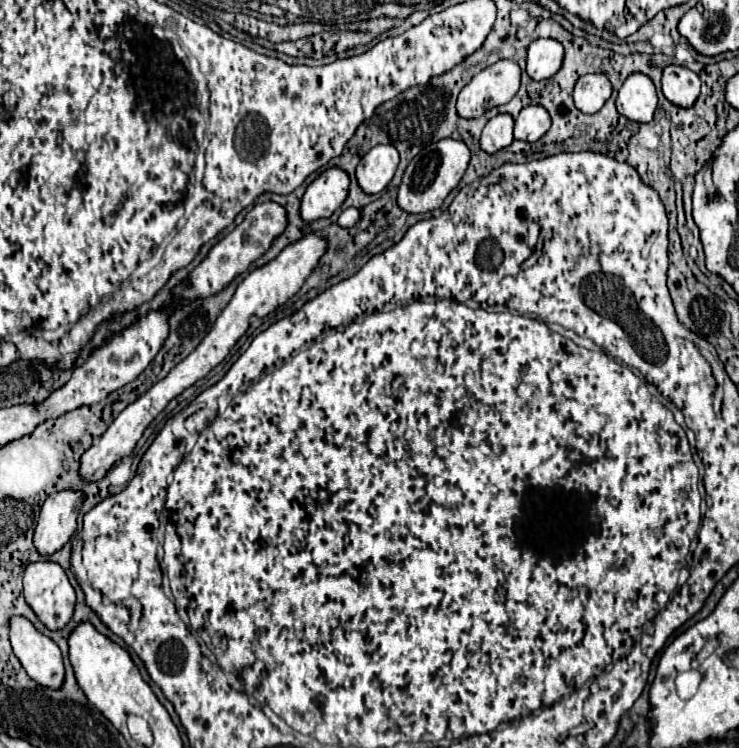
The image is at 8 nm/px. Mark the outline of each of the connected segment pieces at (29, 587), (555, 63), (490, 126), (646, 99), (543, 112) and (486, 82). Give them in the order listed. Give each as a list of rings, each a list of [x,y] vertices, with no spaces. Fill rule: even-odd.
[[[37,561],[29,563],[23,575],[23,593],[29,603],[29,607],[35,611],[35,615],[49,627],[49,629],[61,629],[67,625],[67,621],[73,615],[75,607],[75,589],[71,587],[67,573],[59,563],[53,561]]]
[[[535,39],[527,53],[527,75],[533,81],[553,77],[563,63],[563,45],[555,39]]]
[[[495,115],[489,119],[481,133],[481,149],[489,155],[509,147],[513,143],[513,117],[511,115]]]
[[[643,73],[629,75],[617,95],[617,111],[637,123],[649,123],[657,109],[657,91]]]
[[[529,105],[521,109],[519,117],[515,119],[515,139],[519,141],[537,141],[541,139],[551,127],[551,117],[545,107]]]
[[[497,61],[477,73],[457,97],[457,113],[463,119],[481,117],[487,107],[499,107],[511,101],[519,89],[521,67],[515,61]]]

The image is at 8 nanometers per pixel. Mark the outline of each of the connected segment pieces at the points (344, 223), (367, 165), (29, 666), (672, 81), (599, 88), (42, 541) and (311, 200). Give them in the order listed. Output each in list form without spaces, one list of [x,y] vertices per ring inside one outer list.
[[[349,207],[349,209],[345,209],[345,211],[339,215],[337,225],[343,227],[343,229],[349,229],[349,227],[353,227],[357,221],[359,221],[359,211],[357,211],[355,207]]]
[[[375,145],[357,165],[355,177],[367,195],[377,195],[393,179],[399,163],[399,153],[393,145]]]
[[[13,615],[9,619],[9,639],[13,653],[31,679],[43,687],[61,687],[65,669],[61,651],[53,639],[37,631],[35,625],[23,615]]]
[[[669,65],[663,71],[663,81],[661,81],[661,89],[663,95],[677,107],[689,109],[693,107],[693,103],[699,97],[699,89],[701,89],[701,81],[697,77],[697,73],[693,73],[687,67],[679,67],[679,65]]]
[[[603,73],[579,77],[573,89],[575,107],[583,113],[597,113],[609,97],[611,97],[611,83]]]
[[[63,489],[49,495],[41,507],[33,543],[41,555],[61,549],[77,531],[77,515],[83,503],[83,491]]]
[[[331,167],[325,169],[307,189],[301,199],[299,215],[303,223],[331,217],[347,199],[349,177],[345,171]]]

